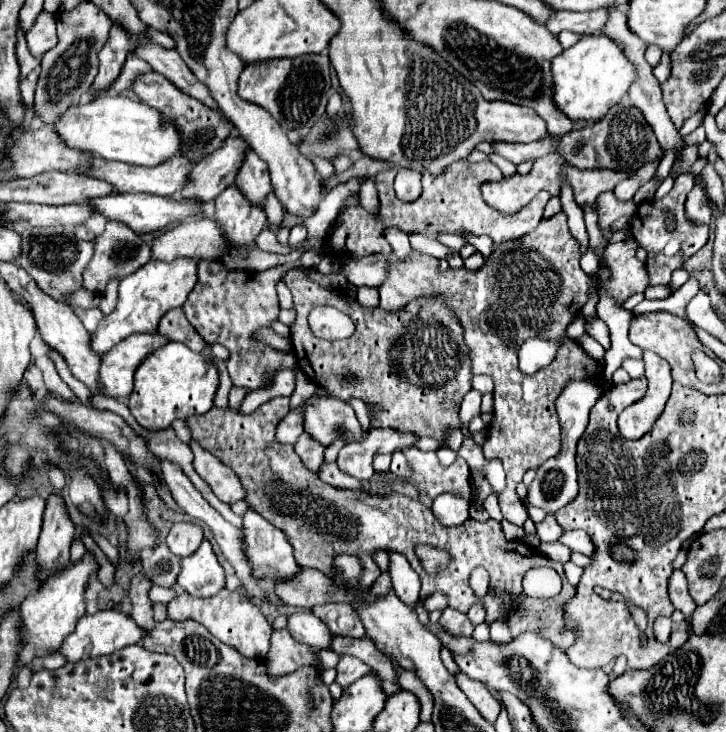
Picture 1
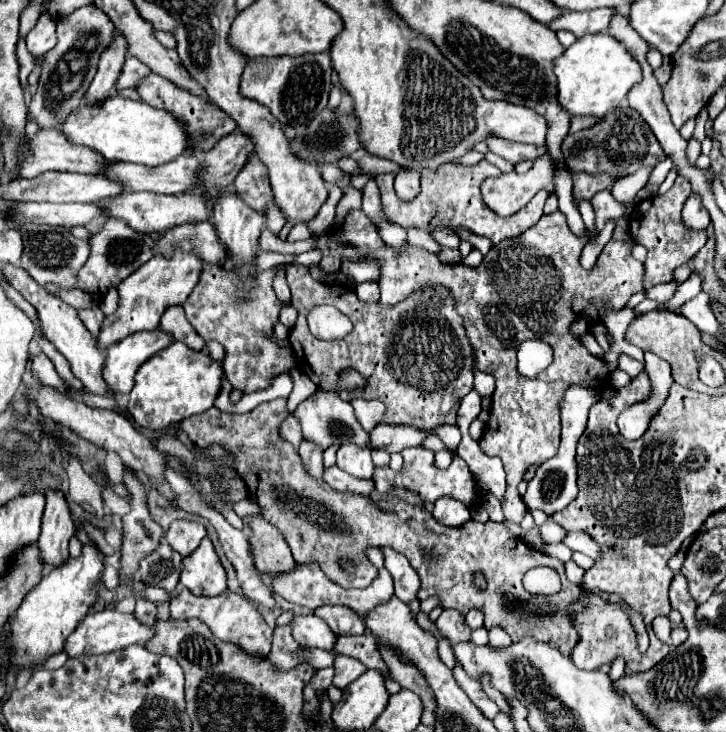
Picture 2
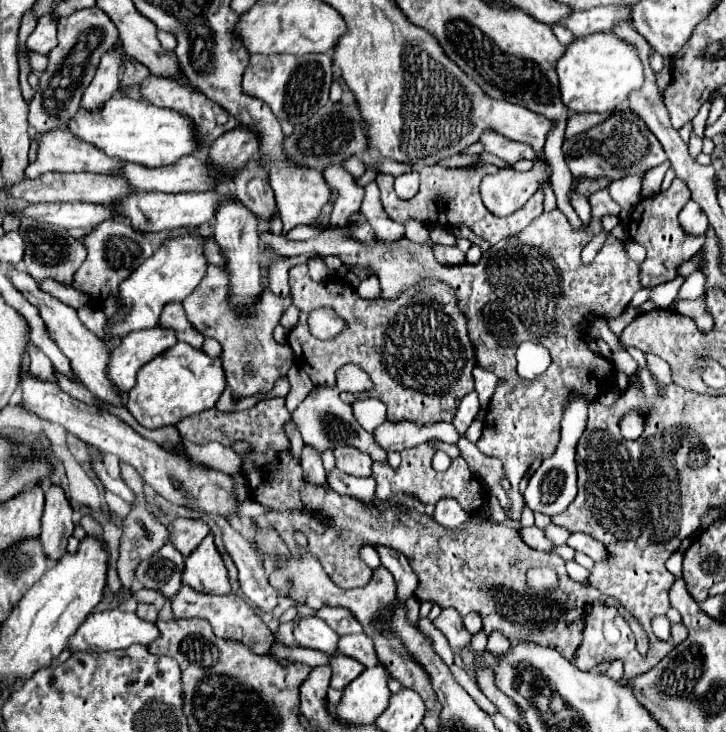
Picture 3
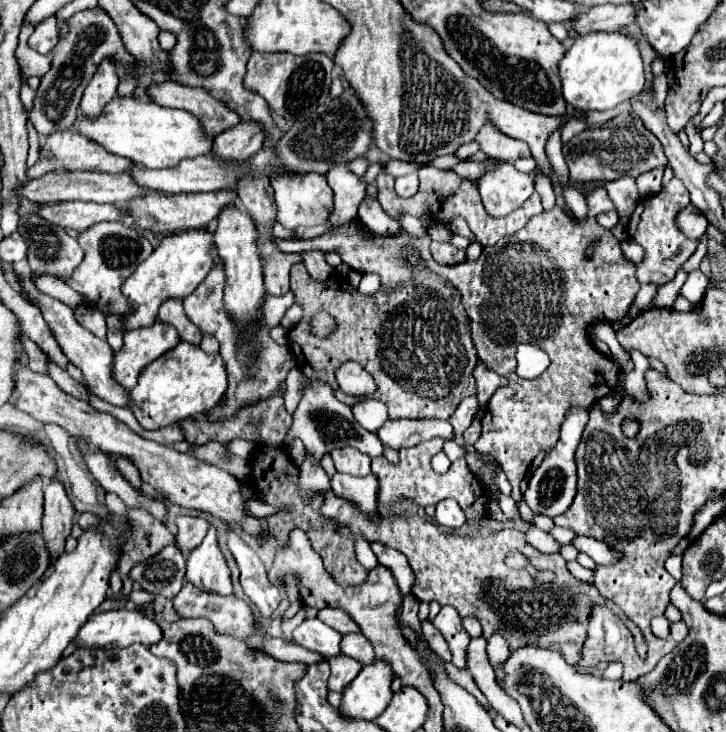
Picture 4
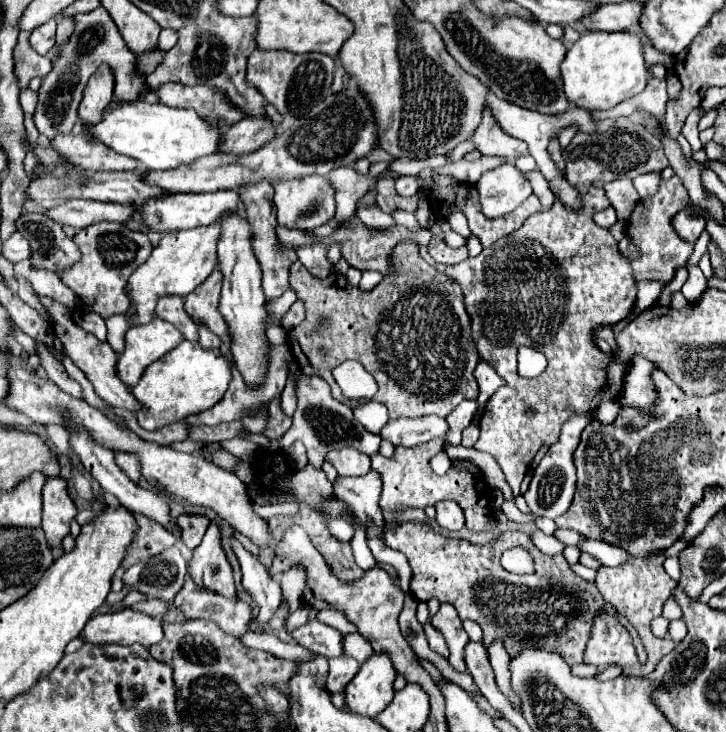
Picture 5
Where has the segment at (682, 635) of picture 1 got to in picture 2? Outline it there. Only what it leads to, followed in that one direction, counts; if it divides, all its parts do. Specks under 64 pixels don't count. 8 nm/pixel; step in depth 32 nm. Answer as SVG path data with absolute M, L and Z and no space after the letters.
M674 624L672 626L672 638L670 638L670 644L676 648L676 646L680 646L680 644L684 644L686 642L686 638L688 638L688 632L686 632L686 628L680 624Z

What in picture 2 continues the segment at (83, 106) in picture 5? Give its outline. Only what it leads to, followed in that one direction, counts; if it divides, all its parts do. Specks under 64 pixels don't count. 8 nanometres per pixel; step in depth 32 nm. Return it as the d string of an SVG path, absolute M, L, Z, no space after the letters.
M116 32L110 46L100 54L98 74L86 92L86 102L94 104L96 100L102 100L112 92L124 66L124 58L126 58L126 40L120 32Z

